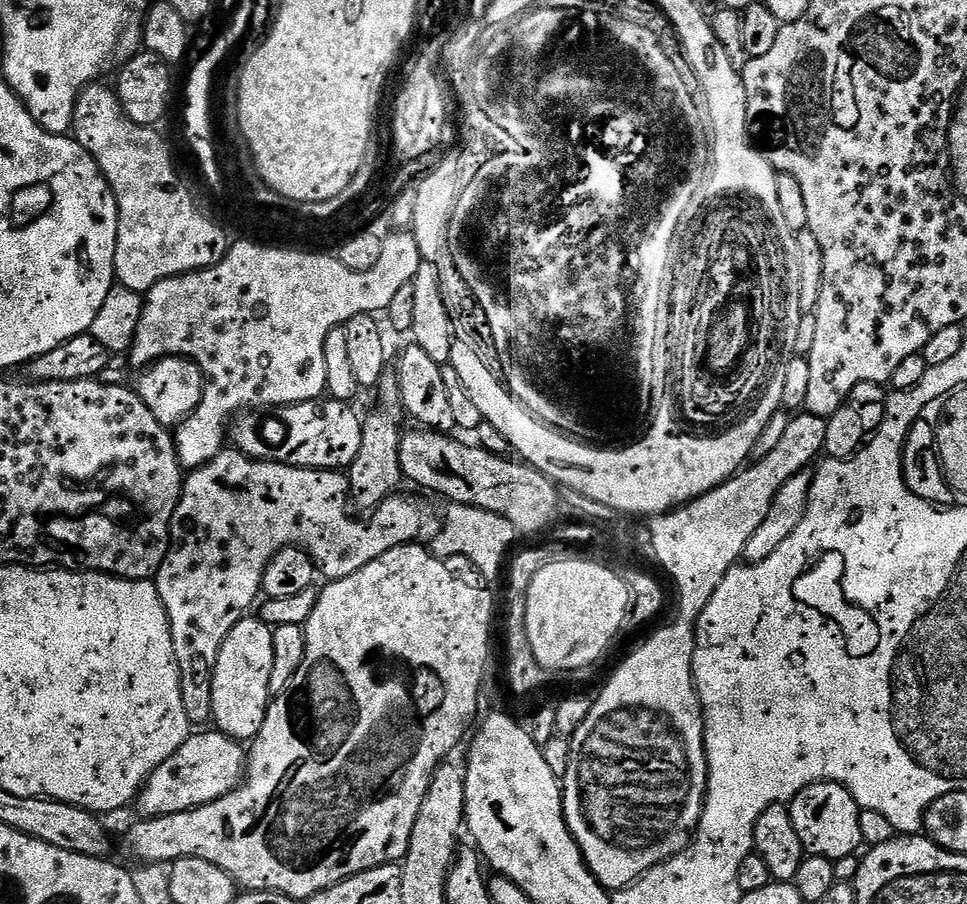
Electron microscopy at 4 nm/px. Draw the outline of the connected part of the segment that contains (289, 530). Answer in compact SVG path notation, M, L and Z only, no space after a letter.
M225 450L219 452L209 464L187 473L180 501L174 510L168 553L155 574L154 583L162 598L162 606L166 606L170 634L174 638L174 658L180 671L182 706L186 706L189 725L204 726L207 725L204 723L212 720L214 666L218 662L218 650L222 650L226 634L230 634L238 621L249 615L251 608L248 607L261 599L264 571L270 558L274 558L278 550L295 546L311 556L319 575L325 581L350 578L350 574L362 570L362 566L374 562L374 558L382 558L382 554L398 546L421 539L424 512L418 501L400 495L387 496L363 524L360 520L348 517L348 477L340 470L295 468L269 460L251 460L239 450Z

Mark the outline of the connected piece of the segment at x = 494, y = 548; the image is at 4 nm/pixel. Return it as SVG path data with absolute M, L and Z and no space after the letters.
M452 504L444 516L444 525L440 533L430 543L431 551L441 558L448 556L465 556L488 580L496 580L500 576L500 567L505 567L508 547L518 539L518 533L506 518L493 512L471 508L465 504Z

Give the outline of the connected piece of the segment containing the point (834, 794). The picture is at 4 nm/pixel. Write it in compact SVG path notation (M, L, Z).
M825 780L811 784L791 800L790 811L794 830L798 830L798 842L802 842L807 855L821 856L835 862L847 856L856 856L859 848L862 848L862 810L856 805L855 798L840 784Z

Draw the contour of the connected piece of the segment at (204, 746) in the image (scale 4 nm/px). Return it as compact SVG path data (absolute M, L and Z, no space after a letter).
M200 730L197 734L189 735L186 742L182 742L182 746L174 754L170 754L170 758L166 758L166 762L162 762L162 766L158 766L155 771L148 776L148 782L140 790L138 797L138 805L140 804L140 816L144 818L151 818L154 816L169 816L170 814L178 814L179 812L189 812L198 806L206 806L210 802L214 802L218 798L222 798L226 794L230 794L234 789L239 788L246 775L246 748L241 741L234 740L230 736L225 736L219 730L211 730L212 732L204 732L208 730Z

